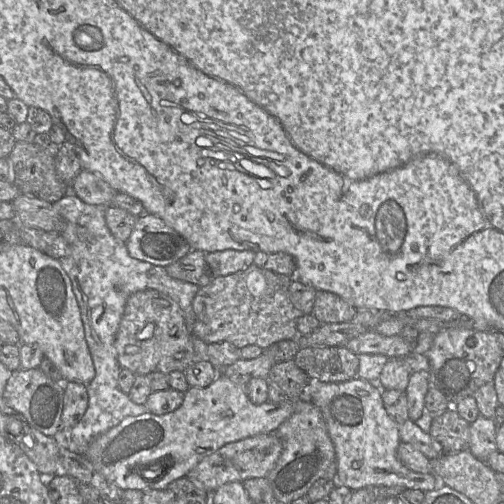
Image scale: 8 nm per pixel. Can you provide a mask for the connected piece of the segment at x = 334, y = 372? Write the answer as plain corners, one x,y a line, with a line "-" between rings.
309,347
293,357
313,381
345,382
357,377
359,359
346,347

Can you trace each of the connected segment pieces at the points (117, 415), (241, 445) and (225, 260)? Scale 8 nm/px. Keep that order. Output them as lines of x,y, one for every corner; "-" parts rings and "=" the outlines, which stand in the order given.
71,191
52,205
65,222
60,234
69,244
71,253
59,261
71,280
95,368
95,377
87,385
88,408
82,419
61,438
62,447
85,455
96,437
116,427
128,416
139,416
148,412
145,404
134,403
118,384
121,366
114,343
127,299
131,294
143,290
157,290
172,298
183,311
186,327
192,337
195,361
209,361
220,373
223,368
216,365
216,361
208,355
207,344
193,335
195,314
192,302
199,286
172,278
163,266
130,256
126,244
115,238
106,224
107,206
87,204
=
274,433
248,437
225,444
211,455
206,456
186,477
206,491
215,491
229,482
243,483
251,478
265,478
275,467
282,450
282,443
=
226,249
206,253
206,261
214,275
227,276
254,264
255,252
253,250

